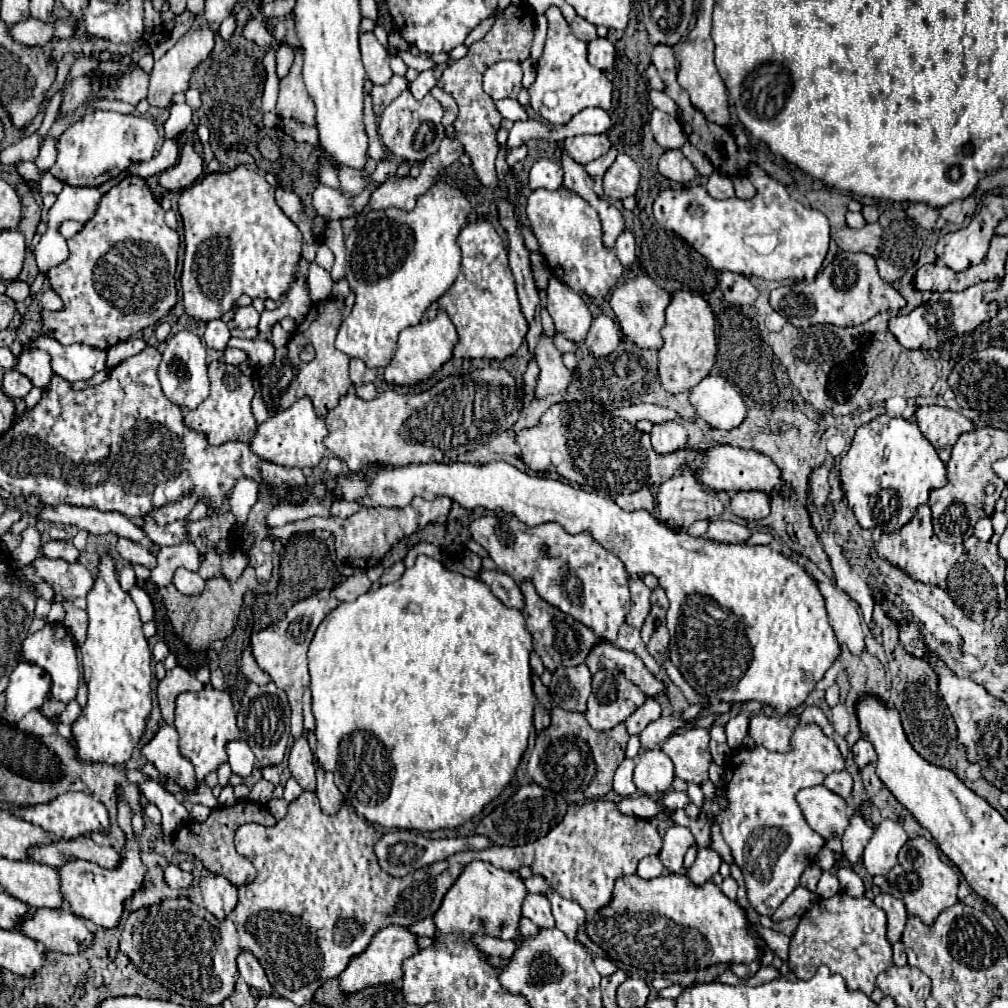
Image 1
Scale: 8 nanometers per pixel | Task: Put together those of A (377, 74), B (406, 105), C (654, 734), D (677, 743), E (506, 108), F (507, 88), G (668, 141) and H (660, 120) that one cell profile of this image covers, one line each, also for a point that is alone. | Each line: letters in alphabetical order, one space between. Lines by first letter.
A
B
C
D
E
F
G H

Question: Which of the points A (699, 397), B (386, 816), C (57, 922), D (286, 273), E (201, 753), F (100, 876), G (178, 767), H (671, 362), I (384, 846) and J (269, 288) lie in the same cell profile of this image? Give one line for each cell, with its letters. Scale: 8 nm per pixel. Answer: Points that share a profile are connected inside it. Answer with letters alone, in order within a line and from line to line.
A
B
C
D J
E
F
G
H
I

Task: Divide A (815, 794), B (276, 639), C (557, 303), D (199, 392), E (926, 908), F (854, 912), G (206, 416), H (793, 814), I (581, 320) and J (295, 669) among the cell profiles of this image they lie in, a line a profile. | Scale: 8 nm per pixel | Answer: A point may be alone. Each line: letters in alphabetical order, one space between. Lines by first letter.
A
B J
C I
D
E
F
G
H

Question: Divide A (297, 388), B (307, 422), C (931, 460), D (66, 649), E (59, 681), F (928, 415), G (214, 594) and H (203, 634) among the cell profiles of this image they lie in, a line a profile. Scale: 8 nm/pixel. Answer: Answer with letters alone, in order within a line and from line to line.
A
B
C
D E
F
G H

